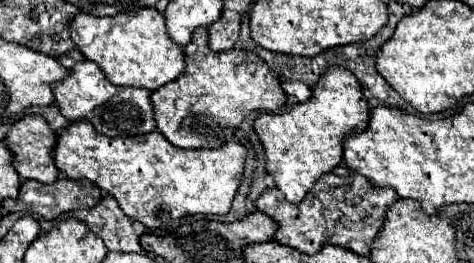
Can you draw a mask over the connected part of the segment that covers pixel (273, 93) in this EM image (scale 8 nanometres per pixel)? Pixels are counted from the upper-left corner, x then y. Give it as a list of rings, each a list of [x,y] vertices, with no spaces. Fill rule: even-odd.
[[[198,27],[198,31],[194,31],[194,39],[184,47],[184,55],[186,55],[184,73],[152,93],[156,127],[172,145],[178,145],[182,149],[218,149],[234,137],[234,131],[250,113],[278,111],[286,103],[286,93],[282,91],[280,77],[274,75],[274,71],[270,71],[266,63],[258,59],[258,55],[242,49],[214,53],[210,49],[206,27]]]

